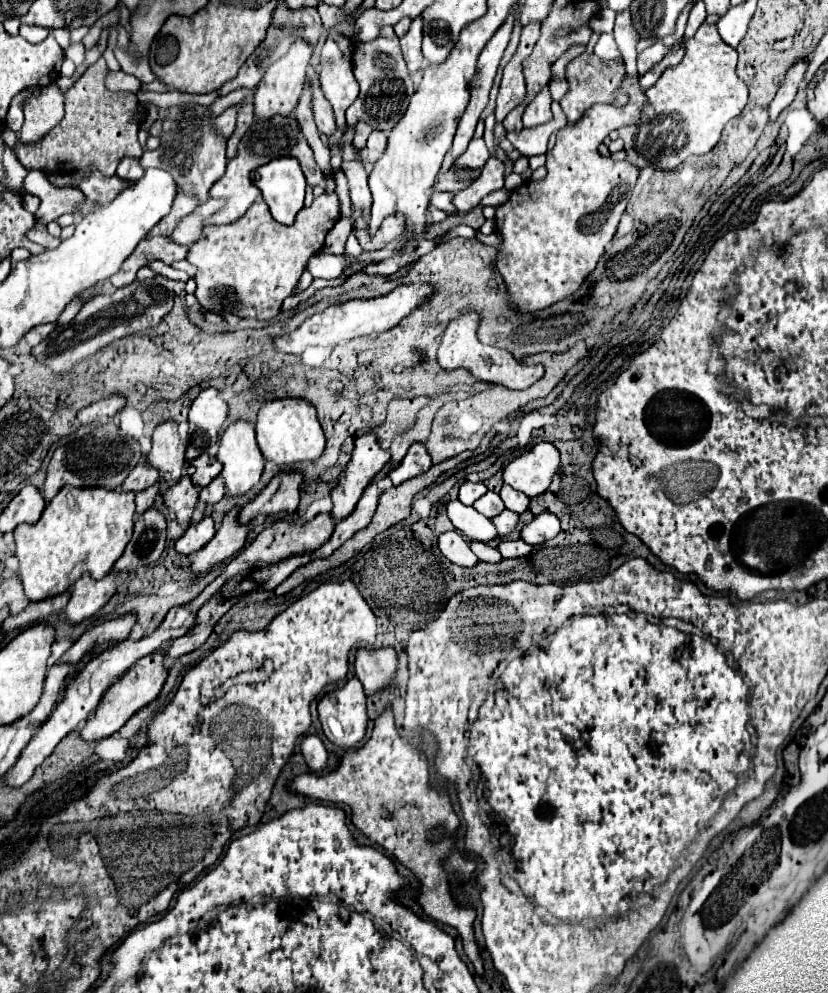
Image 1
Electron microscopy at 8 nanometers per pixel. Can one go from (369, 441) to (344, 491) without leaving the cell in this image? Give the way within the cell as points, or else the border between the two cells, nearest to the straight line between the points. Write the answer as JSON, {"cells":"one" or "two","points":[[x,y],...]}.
{"cells":"one","points":[[356,466]]}

